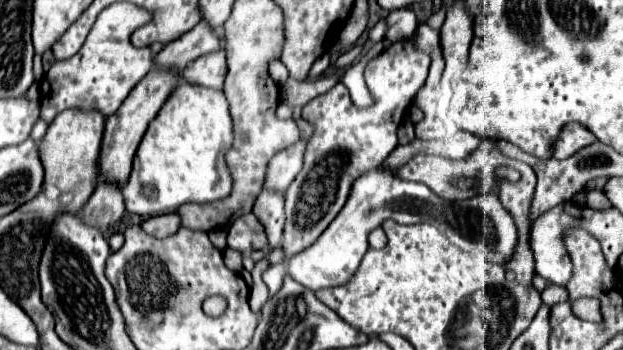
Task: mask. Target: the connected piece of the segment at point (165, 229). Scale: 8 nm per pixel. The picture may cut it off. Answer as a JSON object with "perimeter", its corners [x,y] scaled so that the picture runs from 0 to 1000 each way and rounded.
{"perimeter":[[[279,611],[244,617],[231,634],[225,634],[225,651],[231,663],[238,663],[241,674],[247,674],[247,680],[266,680],[266,674],[276,674],[289,651],[289,629]]]}

